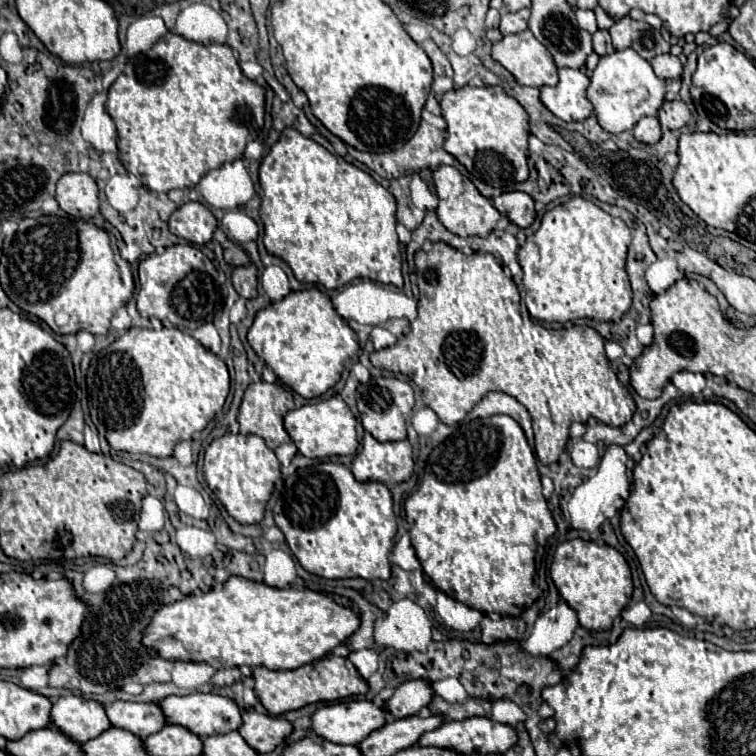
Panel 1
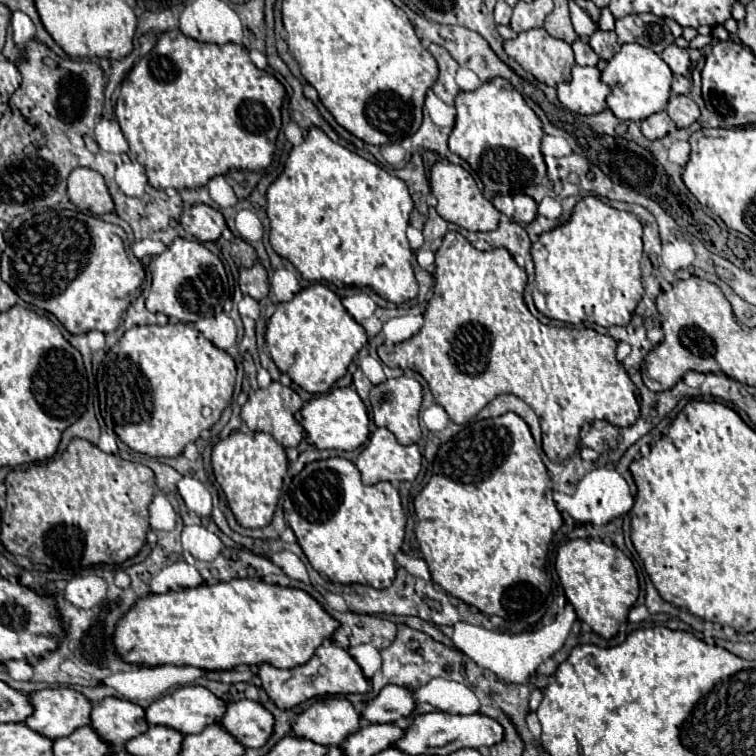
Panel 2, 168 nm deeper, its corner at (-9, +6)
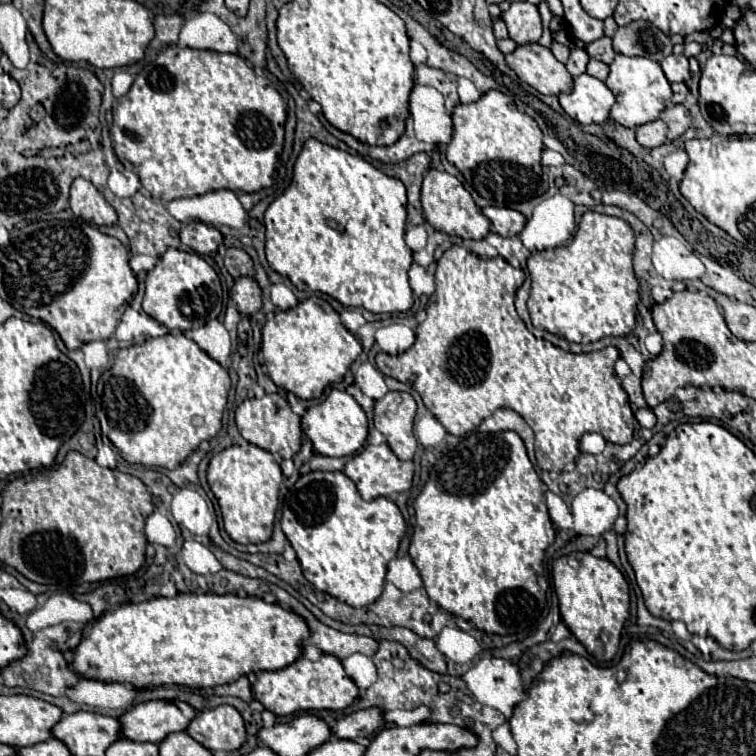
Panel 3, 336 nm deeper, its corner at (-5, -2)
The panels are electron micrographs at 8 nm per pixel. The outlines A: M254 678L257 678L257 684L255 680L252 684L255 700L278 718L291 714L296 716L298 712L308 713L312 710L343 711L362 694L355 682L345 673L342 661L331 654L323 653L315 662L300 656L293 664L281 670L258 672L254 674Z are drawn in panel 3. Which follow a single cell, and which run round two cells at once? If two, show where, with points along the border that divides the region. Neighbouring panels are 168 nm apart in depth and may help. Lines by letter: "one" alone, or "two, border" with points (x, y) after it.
A: one

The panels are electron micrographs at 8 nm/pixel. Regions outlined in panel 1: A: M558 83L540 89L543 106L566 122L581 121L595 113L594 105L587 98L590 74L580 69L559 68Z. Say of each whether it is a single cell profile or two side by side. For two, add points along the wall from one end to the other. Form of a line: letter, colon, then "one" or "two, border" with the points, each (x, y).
A: one

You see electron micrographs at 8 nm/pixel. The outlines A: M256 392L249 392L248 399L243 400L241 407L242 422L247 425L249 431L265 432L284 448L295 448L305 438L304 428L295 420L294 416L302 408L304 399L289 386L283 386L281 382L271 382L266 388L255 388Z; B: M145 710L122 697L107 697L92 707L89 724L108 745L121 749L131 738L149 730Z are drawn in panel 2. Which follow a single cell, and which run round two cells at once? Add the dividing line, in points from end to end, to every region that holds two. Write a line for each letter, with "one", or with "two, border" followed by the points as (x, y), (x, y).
A: one
B: one

